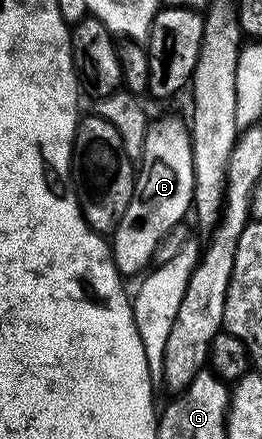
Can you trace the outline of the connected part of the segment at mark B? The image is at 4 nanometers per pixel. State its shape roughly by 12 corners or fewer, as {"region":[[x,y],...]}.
{"region":[[186,126],[144,132],[133,196],[111,233],[125,277],[150,266],[193,206]]}

